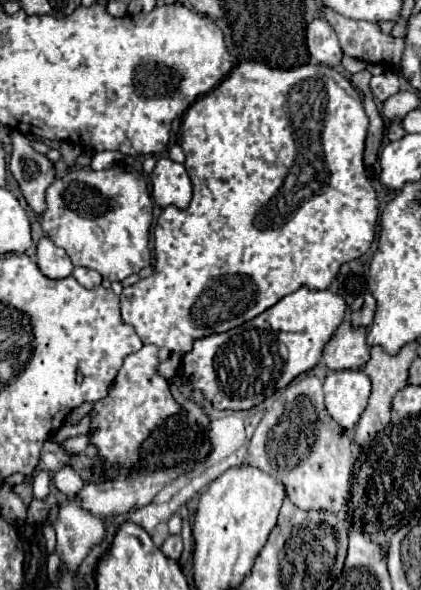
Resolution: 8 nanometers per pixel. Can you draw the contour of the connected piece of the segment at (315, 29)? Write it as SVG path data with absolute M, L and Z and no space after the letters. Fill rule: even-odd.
M315 18L306 27L307 50L309 56L325 66L339 66L343 52L337 40L335 30L323 20L323 18Z

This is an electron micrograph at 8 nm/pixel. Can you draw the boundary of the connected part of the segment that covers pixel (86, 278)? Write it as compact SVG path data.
M75 268L73 276L85 288L97 288L101 284L101 274L95 270L89 270L89 268Z

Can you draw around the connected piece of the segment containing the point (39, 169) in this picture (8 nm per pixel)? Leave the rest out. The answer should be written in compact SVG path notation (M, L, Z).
M11 132L13 152L11 152L11 172L21 186L21 192L27 204L37 212L43 214L45 210L45 190L55 178L53 162L47 160L43 154L31 148L31 142L21 132Z

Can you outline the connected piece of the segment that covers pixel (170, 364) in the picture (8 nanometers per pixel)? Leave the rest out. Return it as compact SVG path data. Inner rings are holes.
M175 352L165 362L161 362L161 374L165 374L165 378L177 376L179 368L181 368L181 356L175 354Z

